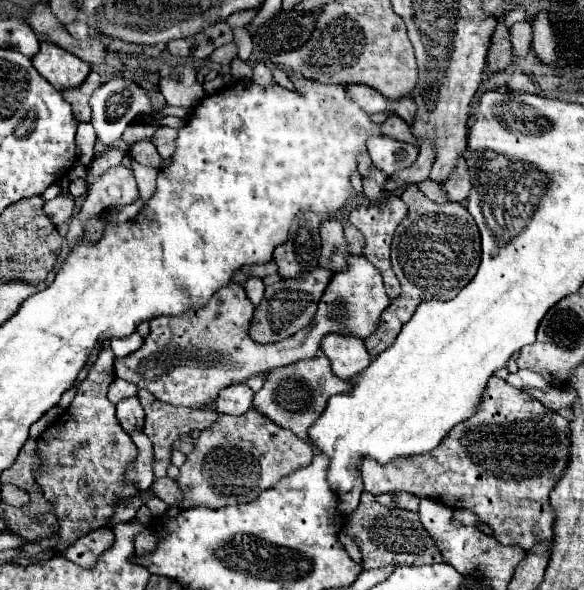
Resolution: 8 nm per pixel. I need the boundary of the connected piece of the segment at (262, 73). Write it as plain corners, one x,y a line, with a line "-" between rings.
260,64
260,66
254,68
254,82
260,84
260,86
272,86
272,84
276,84
270,68
266,68
264,64

